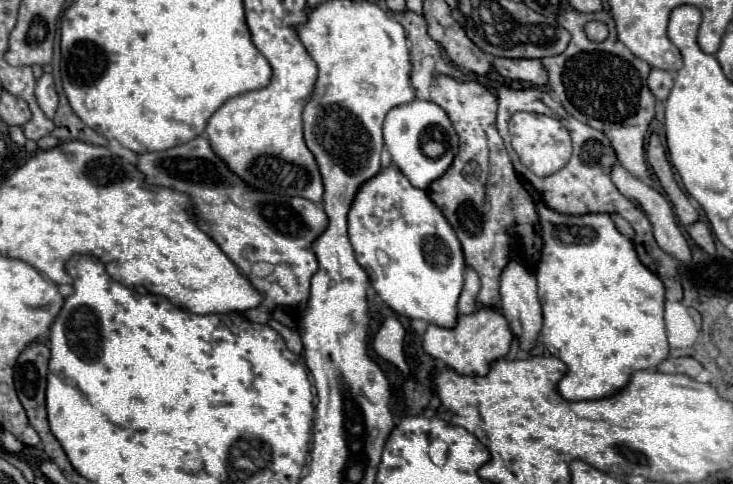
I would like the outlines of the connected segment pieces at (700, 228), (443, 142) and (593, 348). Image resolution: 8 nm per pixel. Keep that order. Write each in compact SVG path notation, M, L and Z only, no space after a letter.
M701 221L693 223L693 225L689 227L689 235L691 235L691 239L693 239L701 249L705 249L709 255L715 253L715 243L713 243L713 237L711 237L711 233L709 233L709 229L707 229L705 223L701 223Z
M413 99L411 103L393 107L383 123L383 139L397 169L419 189L427 189L431 181L441 177L459 149L459 137L447 113L437 103L425 99Z
M537 205L541 225L541 257L535 265L539 299L543 305L543 329L539 341L549 353L567 365L567 373L557 383L557 391L567 401L601 399L623 389L633 371L655 369L667 355L667 335L663 321L665 287L635 253L633 243L623 237L607 213L561 215Z

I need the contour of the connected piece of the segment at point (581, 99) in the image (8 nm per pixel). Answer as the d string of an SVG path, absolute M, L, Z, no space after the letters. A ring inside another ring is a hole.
M567 9L557 15L557 23L569 29L571 41L567 49L557 57L541 59L549 75L549 87L571 117L591 125L593 129L603 131L609 137L619 163L633 177L647 177L649 173L645 163L643 139L651 119L655 117L655 97L647 87L647 75L651 67L645 61L633 57L633 53L617 41L613 17L605 11L579 13L575 9ZM587 21L601 21L609 25L609 37L603 43L591 41L583 29Z

